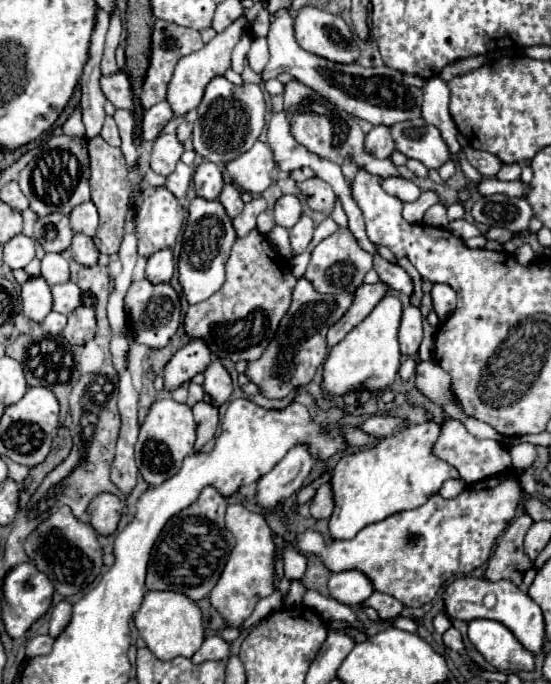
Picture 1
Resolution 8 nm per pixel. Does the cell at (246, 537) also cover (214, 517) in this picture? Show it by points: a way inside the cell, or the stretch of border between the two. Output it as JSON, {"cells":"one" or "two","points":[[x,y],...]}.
{"cells":"two","points":[[217,583],[225,569],[229,554],[233,551],[236,544],[233,533],[225,526],[225,514],[228,505]]}

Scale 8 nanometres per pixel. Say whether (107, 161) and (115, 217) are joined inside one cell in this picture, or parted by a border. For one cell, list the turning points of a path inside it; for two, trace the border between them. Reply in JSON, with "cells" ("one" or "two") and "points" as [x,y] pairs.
{"cells":"one","points":[[105,190]]}

